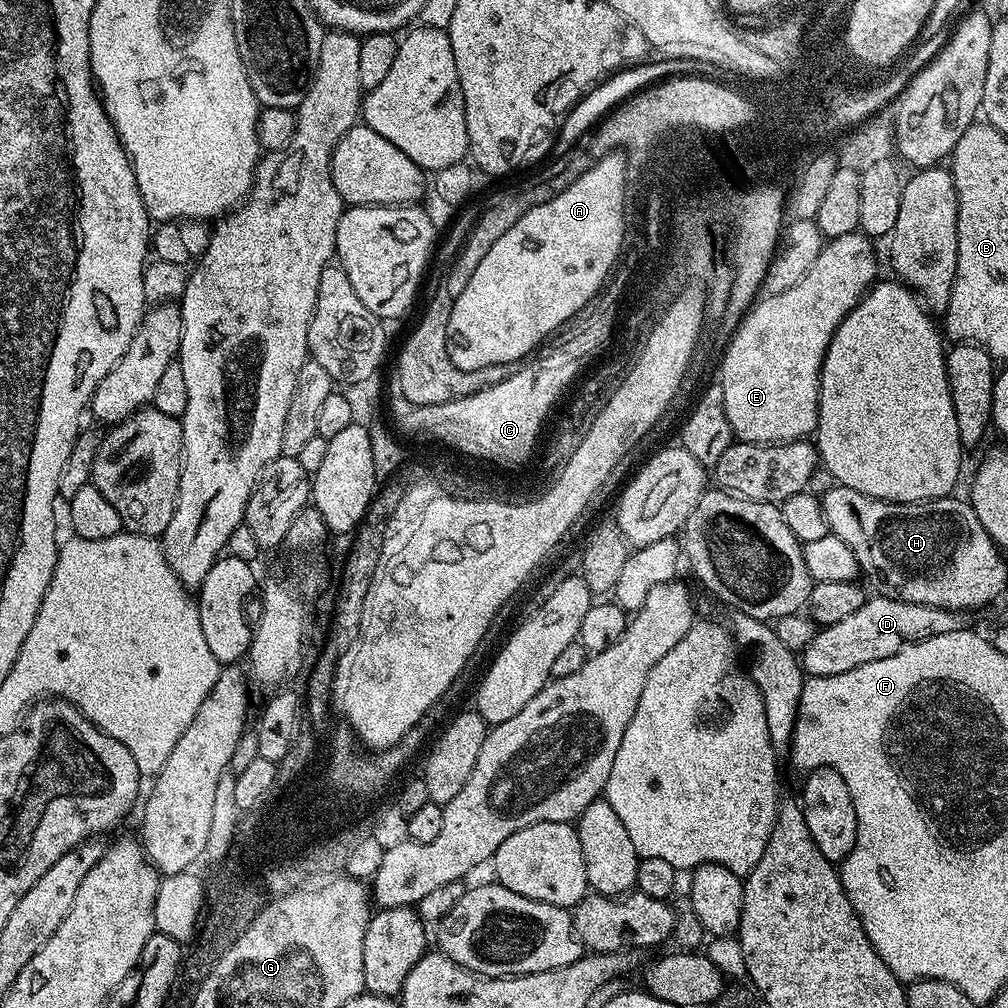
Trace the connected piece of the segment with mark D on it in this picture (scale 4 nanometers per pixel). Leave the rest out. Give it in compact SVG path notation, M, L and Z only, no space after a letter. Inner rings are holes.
M876 594L865 602L854 614L846 614L833 624L823 625L813 639L799 653L799 667L808 676L833 676L844 674L854 666L862 666L878 658L896 654L914 640L925 640L938 634L961 631L965 613L955 608L940 608L935 602L911 604L895 596Z

